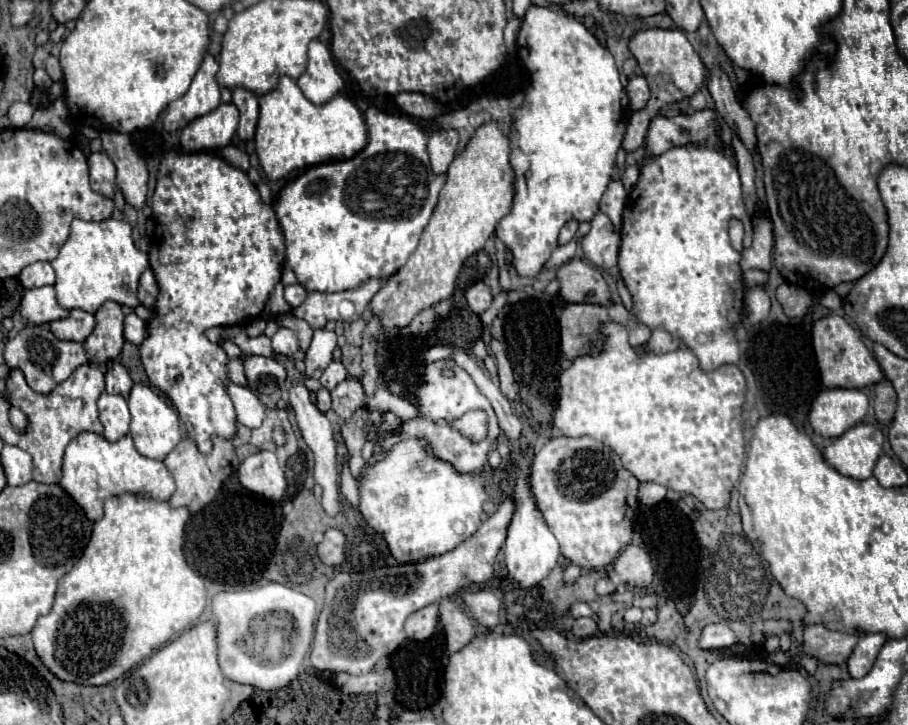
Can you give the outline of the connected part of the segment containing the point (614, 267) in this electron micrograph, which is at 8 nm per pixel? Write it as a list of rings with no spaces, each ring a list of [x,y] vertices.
[[[598,212],[590,222],[590,232],[582,238],[582,252],[588,262],[606,270],[614,282],[620,278],[618,246],[620,234],[616,234],[608,216]]]

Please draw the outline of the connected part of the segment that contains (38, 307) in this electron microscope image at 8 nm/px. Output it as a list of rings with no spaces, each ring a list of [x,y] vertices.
[[[42,286],[24,292],[20,302],[20,314],[30,324],[46,324],[66,318],[70,312],[58,306],[54,286]]]

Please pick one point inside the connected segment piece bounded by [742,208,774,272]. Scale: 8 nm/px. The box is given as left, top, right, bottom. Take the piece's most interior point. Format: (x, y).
(758, 255)

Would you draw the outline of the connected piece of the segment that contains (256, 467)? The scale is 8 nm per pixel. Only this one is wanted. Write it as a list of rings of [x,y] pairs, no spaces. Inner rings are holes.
[[[254,452],[238,468],[238,480],[244,488],[270,500],[280,500],[286,490],[284,470],[274,452]]]

